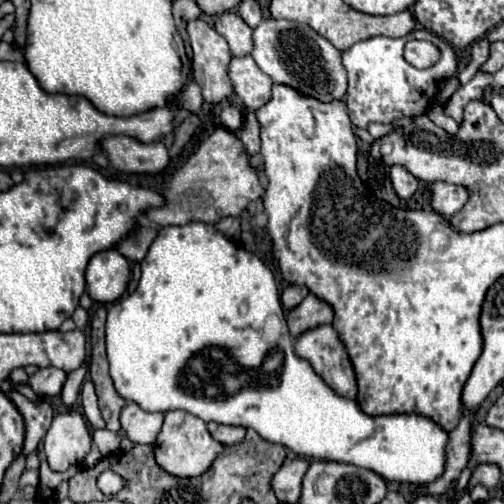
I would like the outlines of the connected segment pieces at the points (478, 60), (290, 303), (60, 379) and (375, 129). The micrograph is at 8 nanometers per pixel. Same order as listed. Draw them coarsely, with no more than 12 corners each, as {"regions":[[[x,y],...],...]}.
{"regions":[[[486,38],[472,44],[472,60],[457,76],[461,86],[480,70],[490,56]],[[286,286],[280,300],[286,310],[298,306],[306,296],[306,286]],[[42,368],[28,378],[38,396],[60,394],[64,370]],[[394,124],[368,125],[366,130],[375,138],[381,138],[391,130]]]}

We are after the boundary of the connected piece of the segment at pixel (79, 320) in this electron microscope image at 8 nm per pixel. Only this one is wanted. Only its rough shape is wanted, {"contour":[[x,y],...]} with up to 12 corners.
{"contour":[[76,308],[72,320],[78,330],[86,330],[90,314],[84,308]]}

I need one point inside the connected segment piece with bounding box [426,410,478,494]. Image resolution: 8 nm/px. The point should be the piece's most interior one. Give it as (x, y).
(458, 450)

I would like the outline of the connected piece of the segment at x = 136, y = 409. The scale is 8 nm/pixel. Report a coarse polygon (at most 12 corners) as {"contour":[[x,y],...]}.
{"contour":[[136,402],[122,408],[120,424],[134,444],[152,446],[162,412],[146,412]]}

